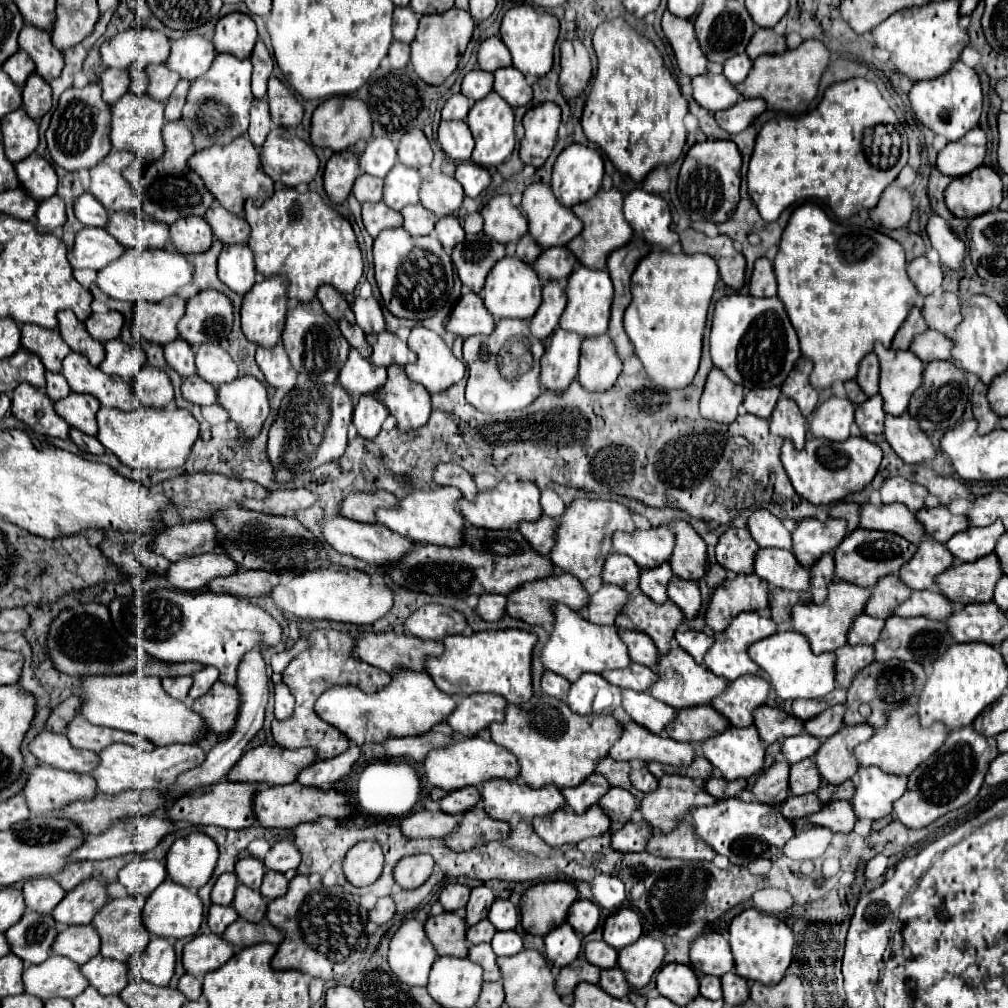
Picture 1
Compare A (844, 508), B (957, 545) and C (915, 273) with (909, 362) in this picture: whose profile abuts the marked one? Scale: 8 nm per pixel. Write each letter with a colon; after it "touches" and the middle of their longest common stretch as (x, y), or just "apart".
A: apart
B: apart
C: apart

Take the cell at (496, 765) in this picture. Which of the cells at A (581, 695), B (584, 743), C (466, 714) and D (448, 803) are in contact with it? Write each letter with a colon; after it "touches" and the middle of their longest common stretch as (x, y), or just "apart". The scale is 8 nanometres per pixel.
A: apart
B: touches (510, 752)
C: touches (468, 736)
D: touches (464, 786)

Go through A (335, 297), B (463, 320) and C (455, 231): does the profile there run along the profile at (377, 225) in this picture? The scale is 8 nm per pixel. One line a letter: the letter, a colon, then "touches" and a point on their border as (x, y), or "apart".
A: apart
B: apart
C: apart

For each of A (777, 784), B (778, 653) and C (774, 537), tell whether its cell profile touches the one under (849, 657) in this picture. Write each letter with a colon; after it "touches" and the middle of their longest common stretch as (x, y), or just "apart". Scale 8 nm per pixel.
A: apart
B: touches (833, 669)
C: apart

